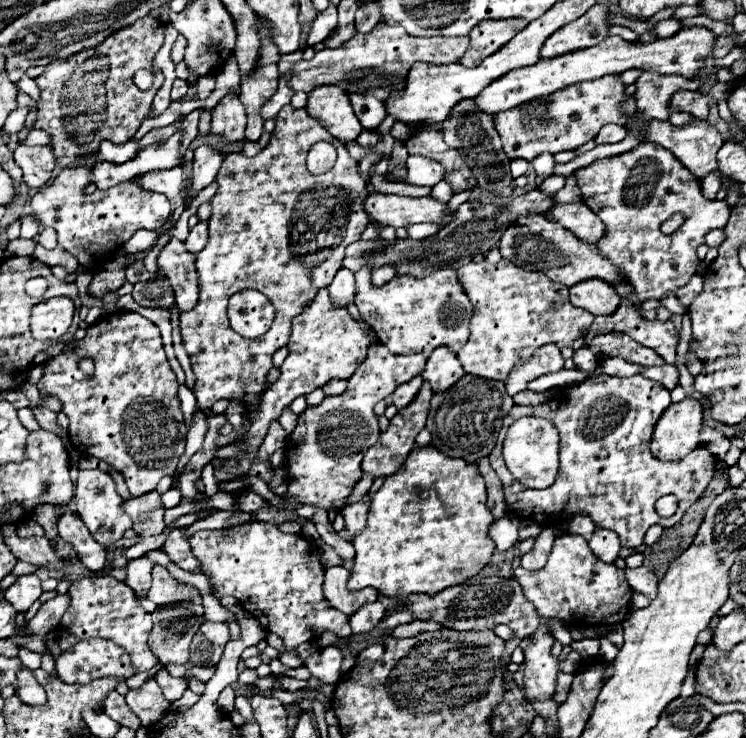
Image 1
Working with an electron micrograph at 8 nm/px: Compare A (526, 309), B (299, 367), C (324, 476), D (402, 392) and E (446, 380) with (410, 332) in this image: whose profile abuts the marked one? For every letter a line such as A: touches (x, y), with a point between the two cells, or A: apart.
A: touches (472, 307)
B: touches (375, 334)
C: touches (399, 353)
D: apart
E: touches (440, 346)

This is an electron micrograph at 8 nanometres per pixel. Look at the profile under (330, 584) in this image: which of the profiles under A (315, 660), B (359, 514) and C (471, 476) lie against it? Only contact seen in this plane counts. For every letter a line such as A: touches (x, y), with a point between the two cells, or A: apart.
A: apart
B: apart
C: touches (360, 588)

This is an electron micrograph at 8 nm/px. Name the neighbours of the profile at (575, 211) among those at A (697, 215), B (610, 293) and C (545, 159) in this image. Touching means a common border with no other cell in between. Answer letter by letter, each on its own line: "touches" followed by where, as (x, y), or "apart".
A: touches (596, 215)
B: apart
C: apart

